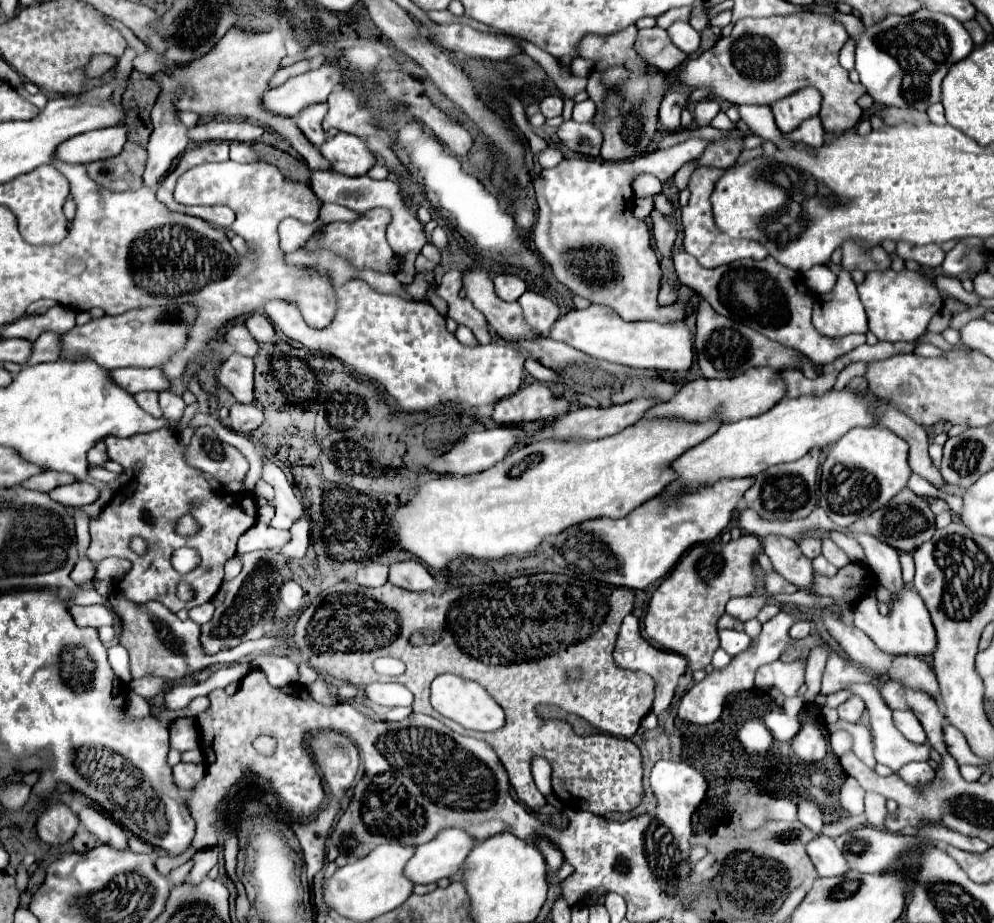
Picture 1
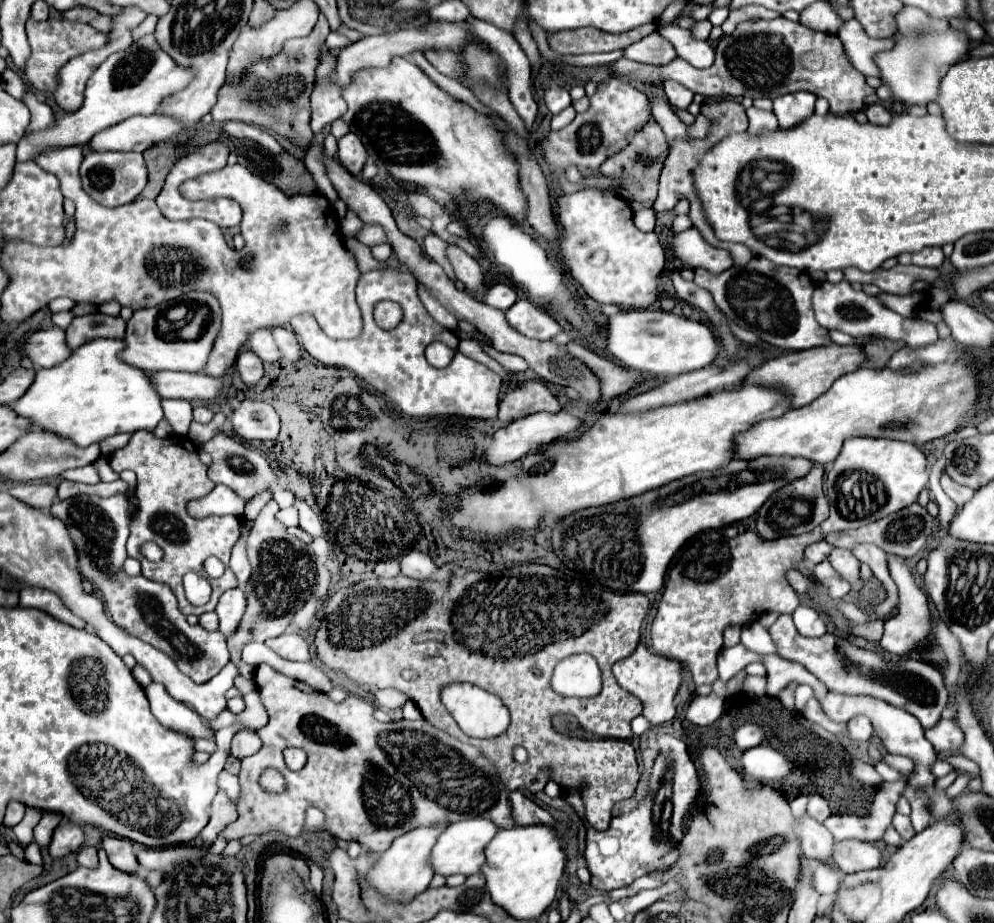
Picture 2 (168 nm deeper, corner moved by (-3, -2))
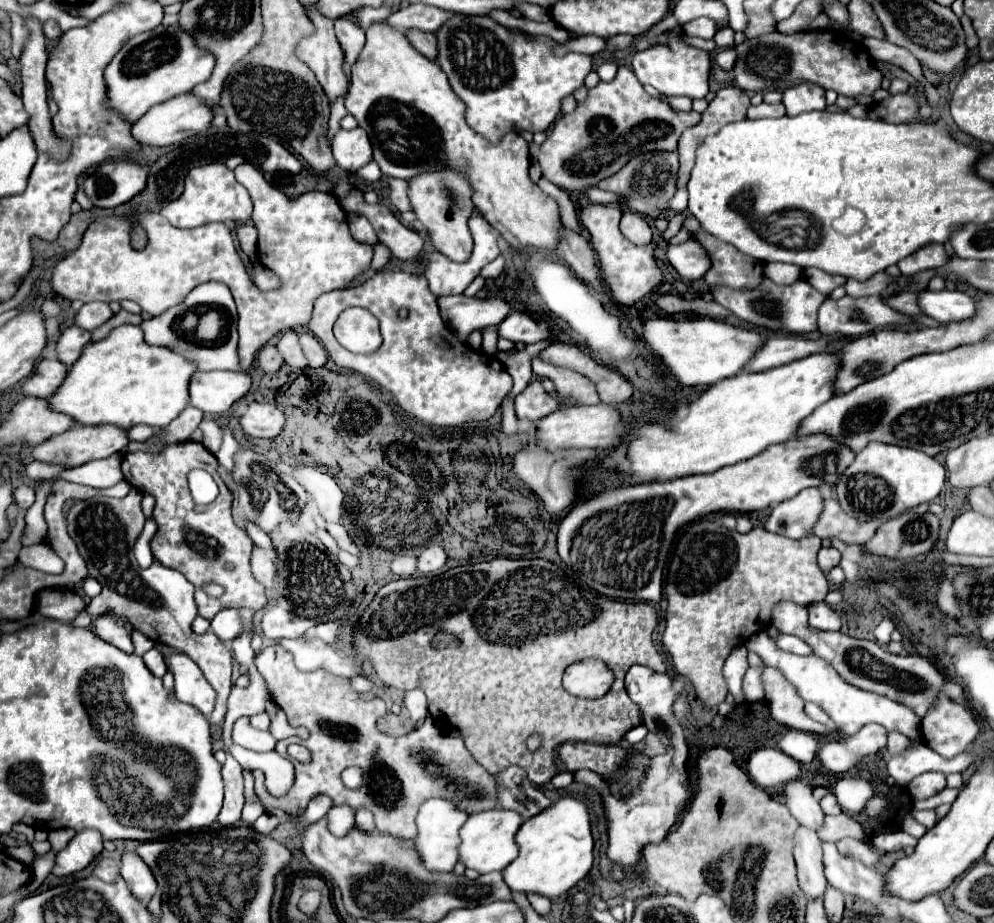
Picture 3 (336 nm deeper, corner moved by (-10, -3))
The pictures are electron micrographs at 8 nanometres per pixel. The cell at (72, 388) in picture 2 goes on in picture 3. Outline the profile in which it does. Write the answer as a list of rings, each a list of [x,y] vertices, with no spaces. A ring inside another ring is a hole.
[[[118,326],[106,338],[88,342],[82,356],[68,368],[60,390],[48,406],[84,426],[112,424],[128,430],[136,424],[168,426],[188,406],[188,380],[196,368],[168,348],[144,342],[140,326]]]

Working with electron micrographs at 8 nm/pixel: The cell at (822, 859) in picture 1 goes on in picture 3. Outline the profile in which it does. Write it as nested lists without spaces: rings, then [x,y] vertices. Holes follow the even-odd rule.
[[[794,780],[784,788],[786,806],[792,816],[800,822],[800,826],[808,828],[822,828],[824,826],[824,812],[820,804],[812,798],[812,788]]]

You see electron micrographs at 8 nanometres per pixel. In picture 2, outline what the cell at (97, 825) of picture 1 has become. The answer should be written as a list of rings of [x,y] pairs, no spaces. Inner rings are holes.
[[[105,837],[103,849],[107,851],[107,857],[115,869],[123,873],[139,873],[139,861],[133,853],[133,843],[129,839],[123,841],[119,837]]]

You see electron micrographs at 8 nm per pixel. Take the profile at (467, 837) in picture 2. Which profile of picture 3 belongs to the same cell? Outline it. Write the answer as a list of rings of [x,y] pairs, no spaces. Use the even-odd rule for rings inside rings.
[[[488,810],[480,814],[472,814],[468,822],[460,828],[460,846],[458,846],[458,856],[460,862],[466,868],[472,868],[480,874],[504,870],[516,856],[518,856],[518,846],[514,842],[514,834],[520,828],[524,820],[520,814],[512,810]]]

